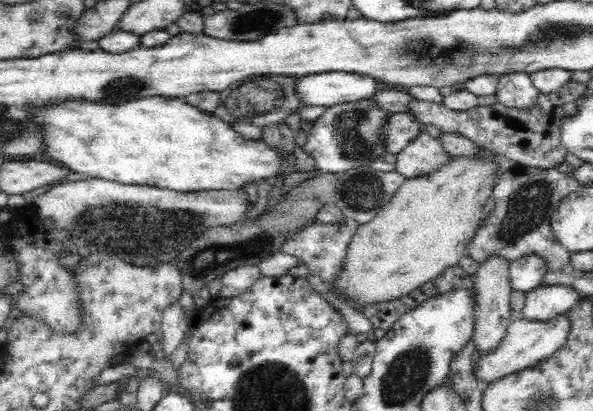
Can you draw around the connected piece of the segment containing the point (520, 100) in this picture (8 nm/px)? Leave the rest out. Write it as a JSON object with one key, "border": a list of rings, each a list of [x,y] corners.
{"border":[[[514,73],[499,78],[494,97],[496,103],[508,106],[512,110],[523,110],[536,104],[539,94],[528,75]]]}

